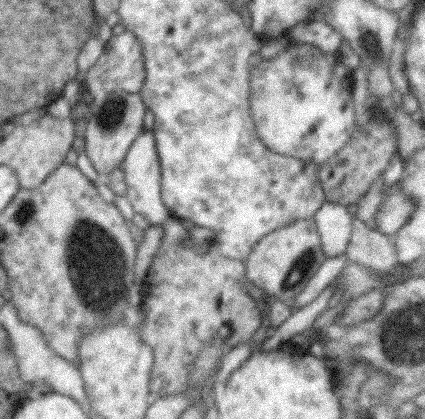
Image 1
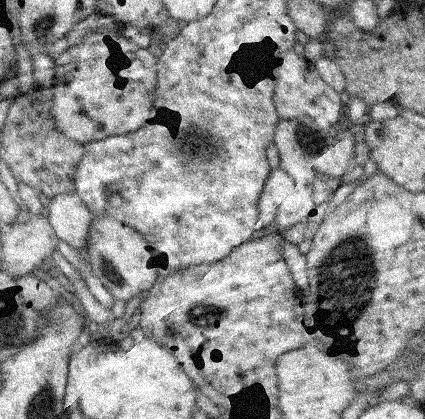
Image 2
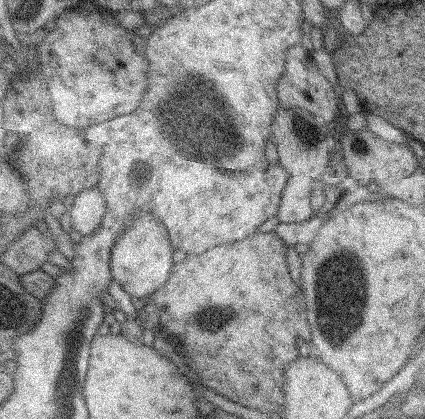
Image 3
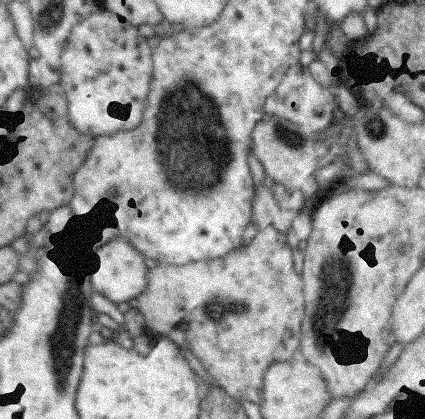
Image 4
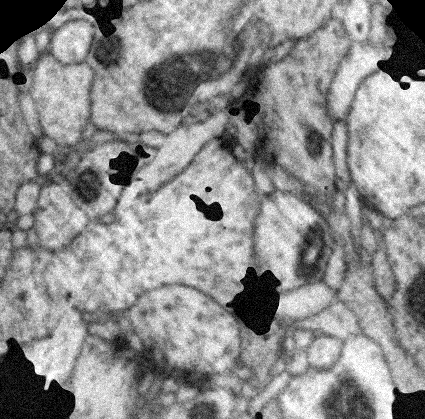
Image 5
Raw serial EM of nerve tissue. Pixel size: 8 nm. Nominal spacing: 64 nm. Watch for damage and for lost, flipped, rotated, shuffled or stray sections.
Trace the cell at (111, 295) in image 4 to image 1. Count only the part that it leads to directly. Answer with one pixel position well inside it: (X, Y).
(284, 262)

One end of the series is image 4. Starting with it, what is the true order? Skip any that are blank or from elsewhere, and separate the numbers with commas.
4, 3, 2, 1, 5

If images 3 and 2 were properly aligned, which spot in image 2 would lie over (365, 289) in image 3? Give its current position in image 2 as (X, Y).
(367, 282)

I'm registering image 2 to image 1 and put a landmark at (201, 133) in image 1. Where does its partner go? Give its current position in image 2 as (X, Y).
(217, 160)

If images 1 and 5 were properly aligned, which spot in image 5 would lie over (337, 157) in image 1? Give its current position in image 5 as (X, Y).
(241, 339)

